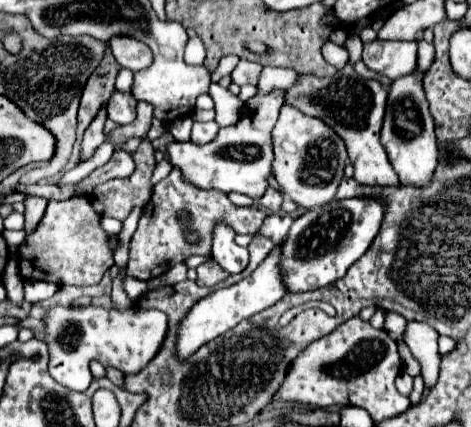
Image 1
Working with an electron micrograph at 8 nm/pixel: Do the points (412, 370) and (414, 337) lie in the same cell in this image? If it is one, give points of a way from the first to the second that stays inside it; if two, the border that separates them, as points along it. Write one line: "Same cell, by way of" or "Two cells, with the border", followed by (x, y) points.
Two cells, with the border (404, 341), (409, 347), (411, 354), (420, 364), (420, 375)

